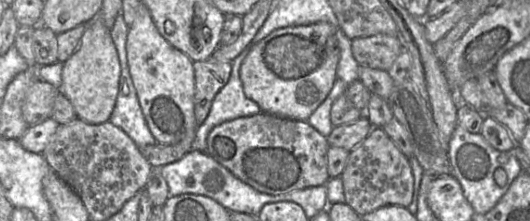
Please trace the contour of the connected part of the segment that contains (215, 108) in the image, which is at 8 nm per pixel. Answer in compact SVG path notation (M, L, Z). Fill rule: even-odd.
M254 41L249 44L248 48L245 48L231 62L230 78L214 97L208 116L202 124L197 126L192 149L204 151L207 136L215 126L239 117L252 116L261 112L259 105L244 94L240 78L241 65L254 46Z

